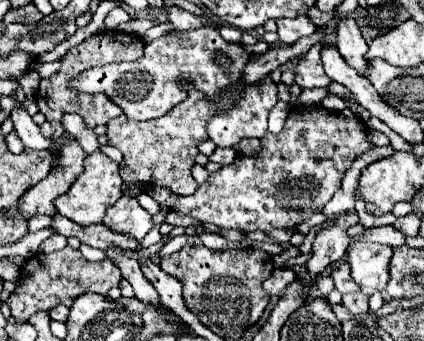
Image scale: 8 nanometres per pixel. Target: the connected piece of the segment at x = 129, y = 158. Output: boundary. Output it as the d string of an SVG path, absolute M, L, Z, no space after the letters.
M182 83L188 91L188 99L176 105L168 115L152 121L130 121L124 115L108 121L108 141L110 145L118 147L124 155L126 167L120 169L120 175L124 181L140 181L140 183L152 183L160 187L172 189L176 195L192 195L198 189L198 183L190 175L190 167L194 165L194 159L198 155L196 145L200 141L208 139L208 121L212 115L226 111L236 103L240 91L224 91L218 103L208 103L204 95L196 91L191 83Z

